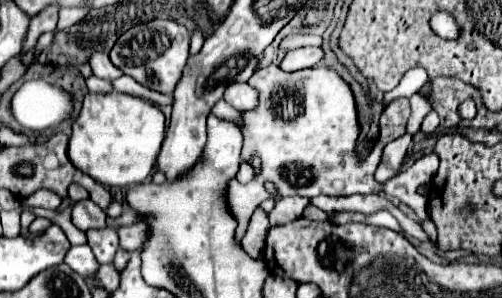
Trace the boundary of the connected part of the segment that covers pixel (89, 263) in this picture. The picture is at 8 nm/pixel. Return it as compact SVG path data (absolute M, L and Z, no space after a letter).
M78 245L72 247L68 251L68 259L64 261L72 271L76 271L78 275L82 275L84 279L94 277L100 269L100 263L96 261L96 257L92 255L92 249L88 245Z

